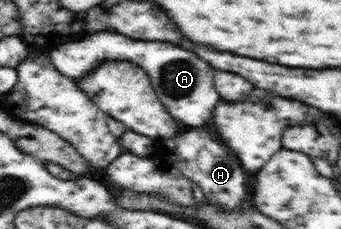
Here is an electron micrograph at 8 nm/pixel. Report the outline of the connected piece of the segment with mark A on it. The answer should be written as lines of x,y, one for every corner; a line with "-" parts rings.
106,30
87,34
79,41
61,44
49,51
49,57
55,69
75,83
99,67
105,59
127,60
141,66
152,81
153,89
157,89
157,97
164,103
165,109
185,126
200,126
206,119
211,119
220,99
213,83
213,67
191,51
171,43
135,41
119,32

